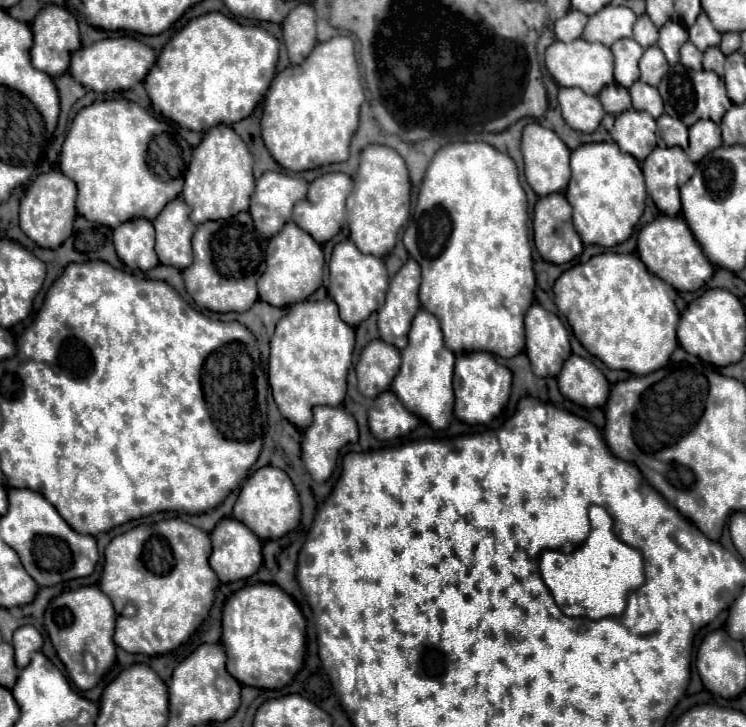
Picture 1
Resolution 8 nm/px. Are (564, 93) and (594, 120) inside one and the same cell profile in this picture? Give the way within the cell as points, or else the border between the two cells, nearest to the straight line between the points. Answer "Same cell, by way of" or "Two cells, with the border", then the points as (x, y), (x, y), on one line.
Same cell, by way of (573, 116), (587, 124)

